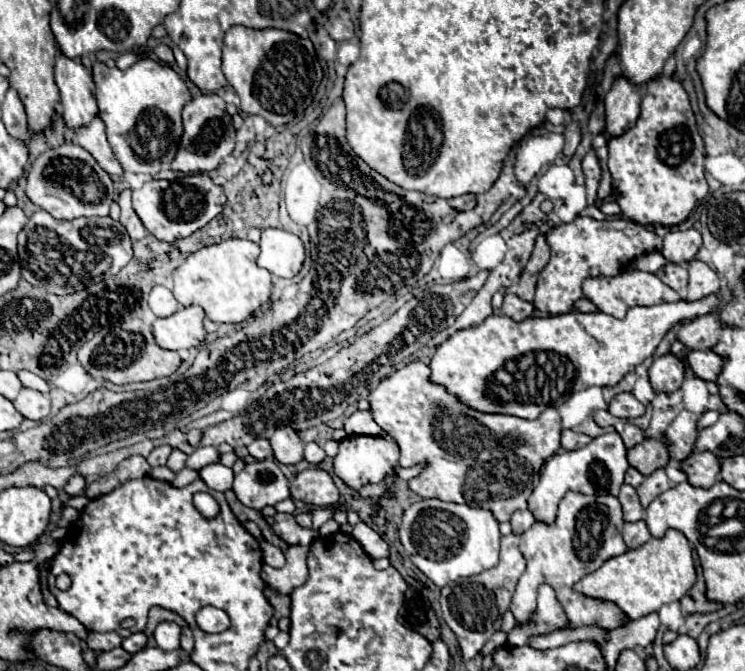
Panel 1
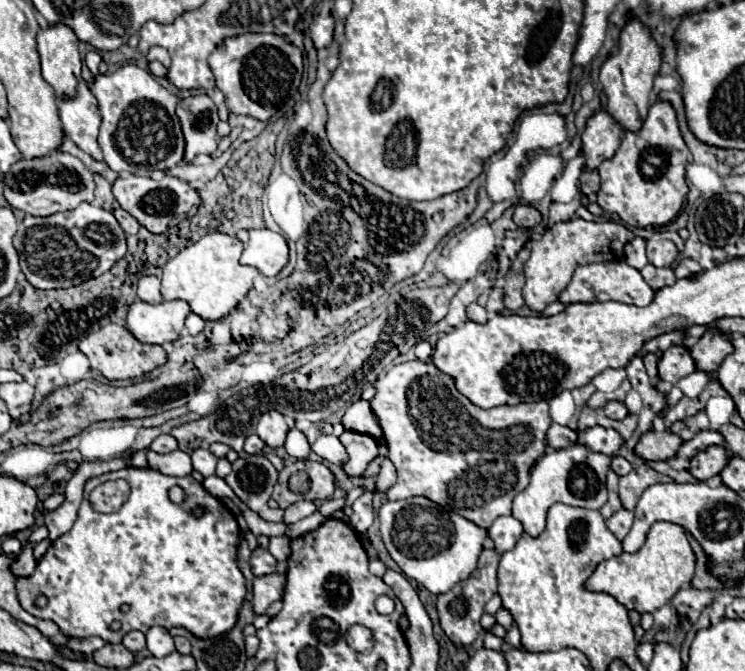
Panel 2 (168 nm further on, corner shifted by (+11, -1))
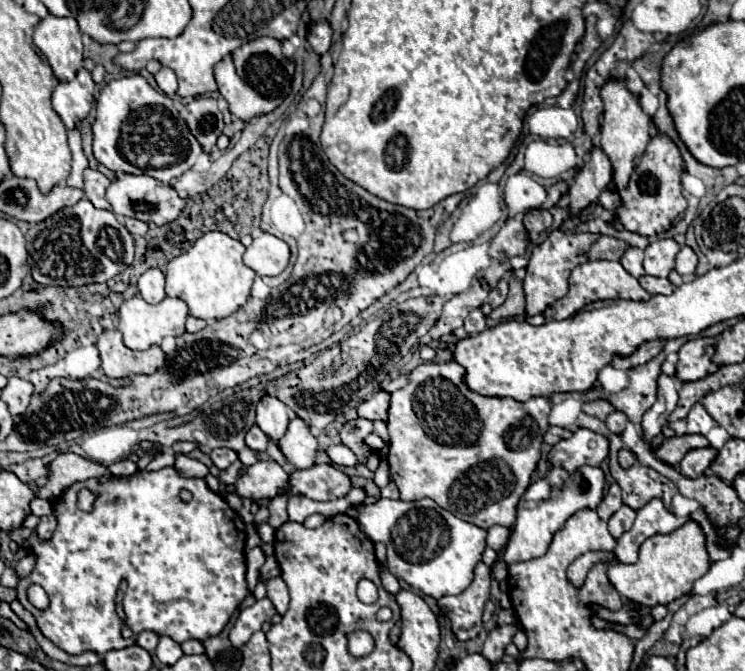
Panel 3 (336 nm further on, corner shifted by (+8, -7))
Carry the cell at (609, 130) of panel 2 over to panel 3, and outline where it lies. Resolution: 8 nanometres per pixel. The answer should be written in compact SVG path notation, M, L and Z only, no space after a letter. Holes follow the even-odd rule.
M593 149L589 161L577 171L567 193L571 217L577 217L583 209L587 209L593 201L597 201L601 191L611 181L611 175L613 169L607 155L601 149Z

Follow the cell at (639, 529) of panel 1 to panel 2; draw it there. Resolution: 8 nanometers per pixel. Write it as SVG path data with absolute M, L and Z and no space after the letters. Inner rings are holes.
M620 509L618 513L614 513L614 515L608 519L608 529L614 533L614 537L616 537L618 541L622 541L622 539L628 535L628 531L630 531L632 521L634 521L634 513L628 511L628 509Z

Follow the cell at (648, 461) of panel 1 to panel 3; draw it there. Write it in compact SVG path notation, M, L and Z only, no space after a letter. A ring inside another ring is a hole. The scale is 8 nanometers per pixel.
M681 435L681 437L665 439L661 447L655 451L655 455L663 463L669 463L677 469L685 453L689 453L691 449L703 449L703 447L709 447L709 441L703 435Z

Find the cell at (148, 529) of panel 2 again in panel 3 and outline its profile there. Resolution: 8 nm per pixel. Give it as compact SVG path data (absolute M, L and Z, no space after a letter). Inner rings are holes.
M175 467L137 471L129 481L121 481L119 477L111 475L105 483L101 483L97 477L93 477L67 487L59 501L53 503L53 513L57 517L57 527L49 541L37 537L37 533L25 539L27 553L33 553L37 559L31 575L17 585L17 599L27 611L33 613L41 633L71 655L81 655L85 651L105 655L107 651L131 645L133 639L121 637L121 629L125 625L133 631L133 637L137 637L141 631L155 631L171 637L177 643L187 639L205 641L207 637L221 633L233 611L249 595L245 579L245 523L221 495L207 487L205 479L187 479L177 473ZM85 487L97 493L95 509L91 513L79 511L77 507L77 493ZM181 489L189 489L193 493L191 501L185 503L179 499ZM163 533L177 533L177 539ZM136 553L139 553L139 557L136 557ZM29 585L41 585L45 589L49 595L47 609L37 609L29 603ZM117 601L121 601L125 619L121 619L117 613Z

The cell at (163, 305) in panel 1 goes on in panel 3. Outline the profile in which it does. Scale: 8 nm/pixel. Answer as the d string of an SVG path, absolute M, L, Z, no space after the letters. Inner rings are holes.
M147 269L141 277L139 277L139 293L147 303L159 303L165 297L165 277L161 269Z

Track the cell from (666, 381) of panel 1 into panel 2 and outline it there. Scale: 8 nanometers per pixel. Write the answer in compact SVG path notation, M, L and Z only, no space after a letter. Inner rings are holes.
M670 347L662 353L662 357L658 359L658 377L666 383L676 385L682 377L690 375L696 371L694 359L690 357L686 347Z

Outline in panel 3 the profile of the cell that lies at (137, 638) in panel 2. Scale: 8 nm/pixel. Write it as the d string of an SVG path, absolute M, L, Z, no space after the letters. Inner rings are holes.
M143 631L143 633L139 633L139 637L137 637L137 645L143 647L143 649L147 649L149 653L155 651L157 643L159 643L159 635L157 635L155 631Z

